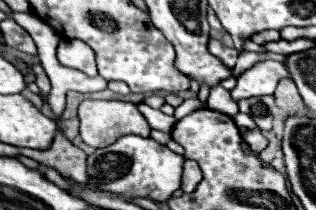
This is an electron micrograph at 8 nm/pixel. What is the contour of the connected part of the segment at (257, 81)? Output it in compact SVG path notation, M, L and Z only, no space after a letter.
M273 60L257 62L249 70L245 70L241 76L237 76L237 86L231 90L231 98L239 102L241 98L273 94L277 82L287 76L289 72L281 62L273 62Z

